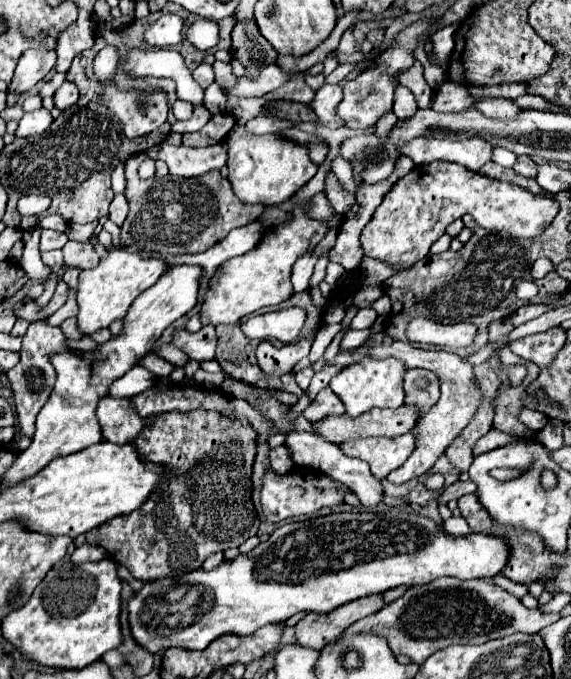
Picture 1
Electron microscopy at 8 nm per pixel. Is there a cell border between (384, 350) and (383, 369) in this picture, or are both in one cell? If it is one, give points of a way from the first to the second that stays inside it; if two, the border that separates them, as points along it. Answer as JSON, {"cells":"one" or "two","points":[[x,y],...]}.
{"cells":"two","points":[[344,369],[346,366],[350,366],[350,364],[358,363],[365,355],[373,356],[375,359],[386,359],[389,357],[400,359],[407,369]]}

